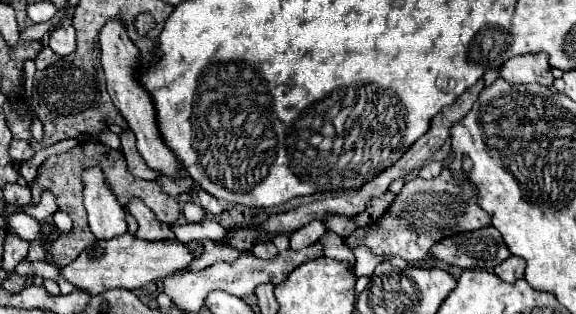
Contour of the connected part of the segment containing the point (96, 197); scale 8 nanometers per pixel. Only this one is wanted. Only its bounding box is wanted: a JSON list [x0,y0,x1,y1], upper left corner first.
[83,166,127,238]

